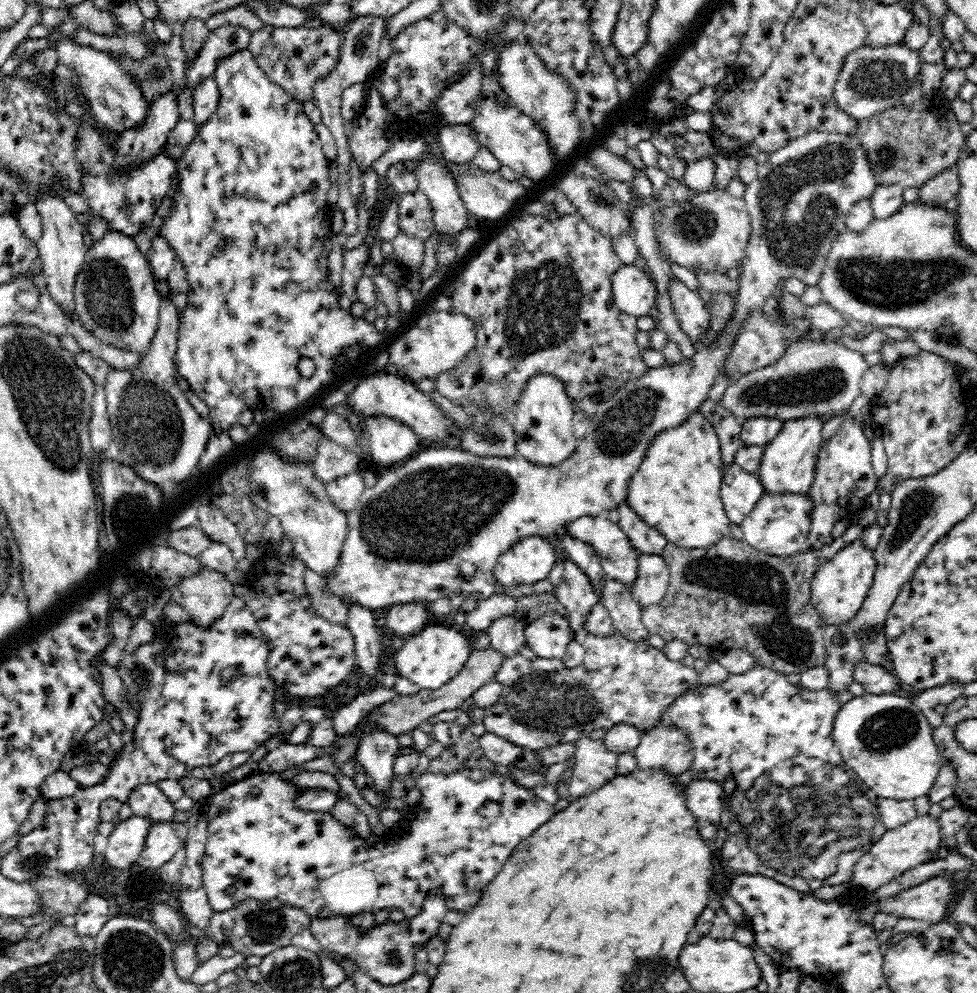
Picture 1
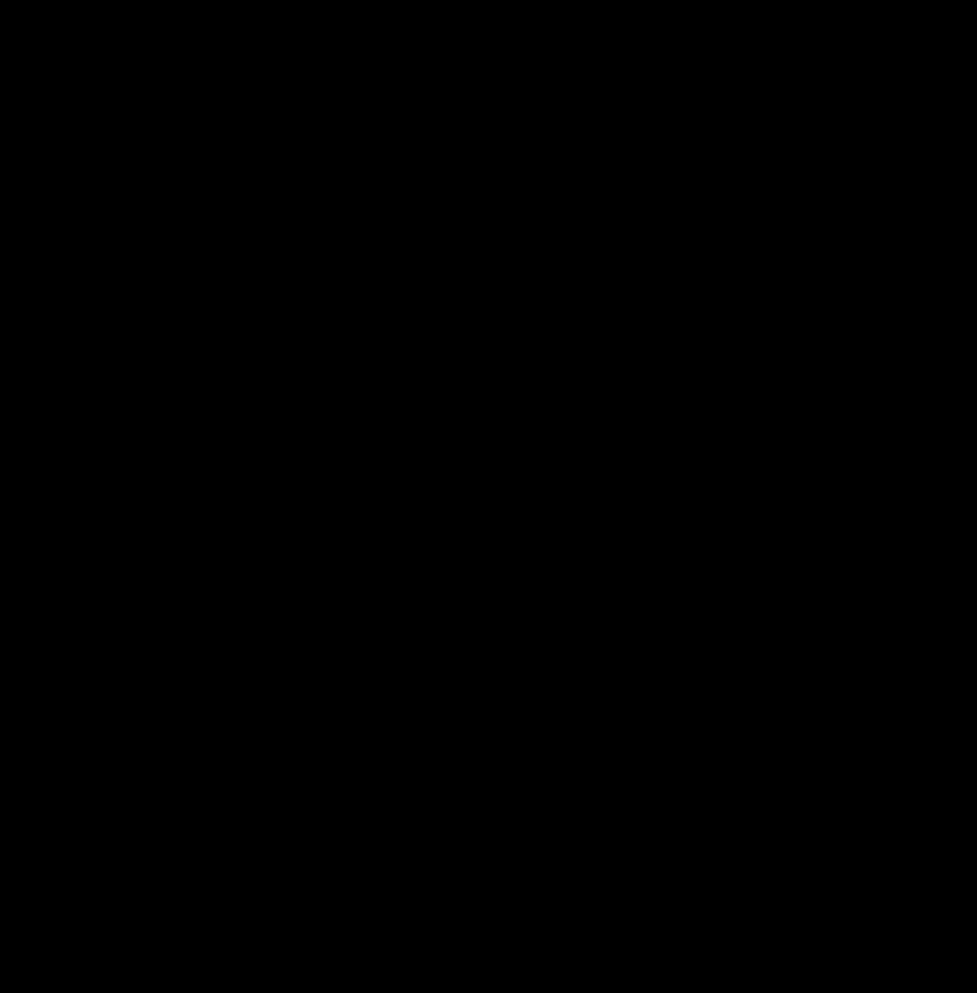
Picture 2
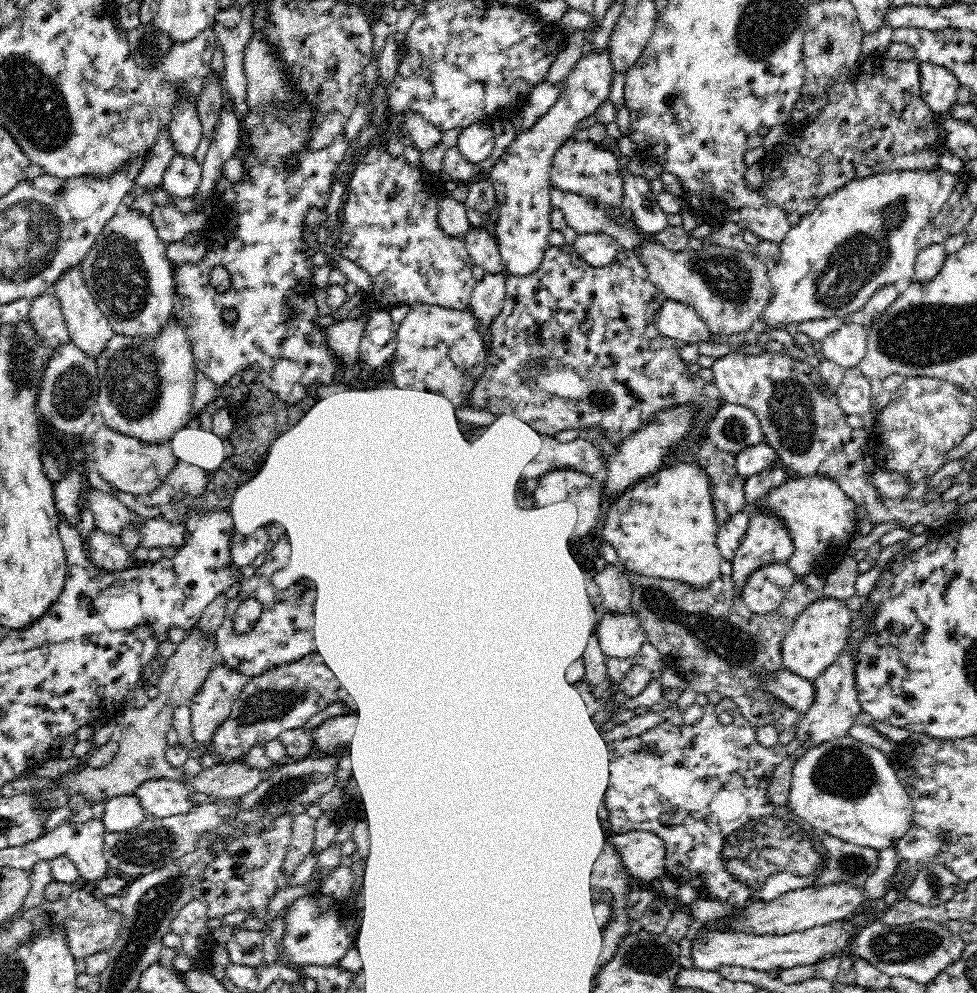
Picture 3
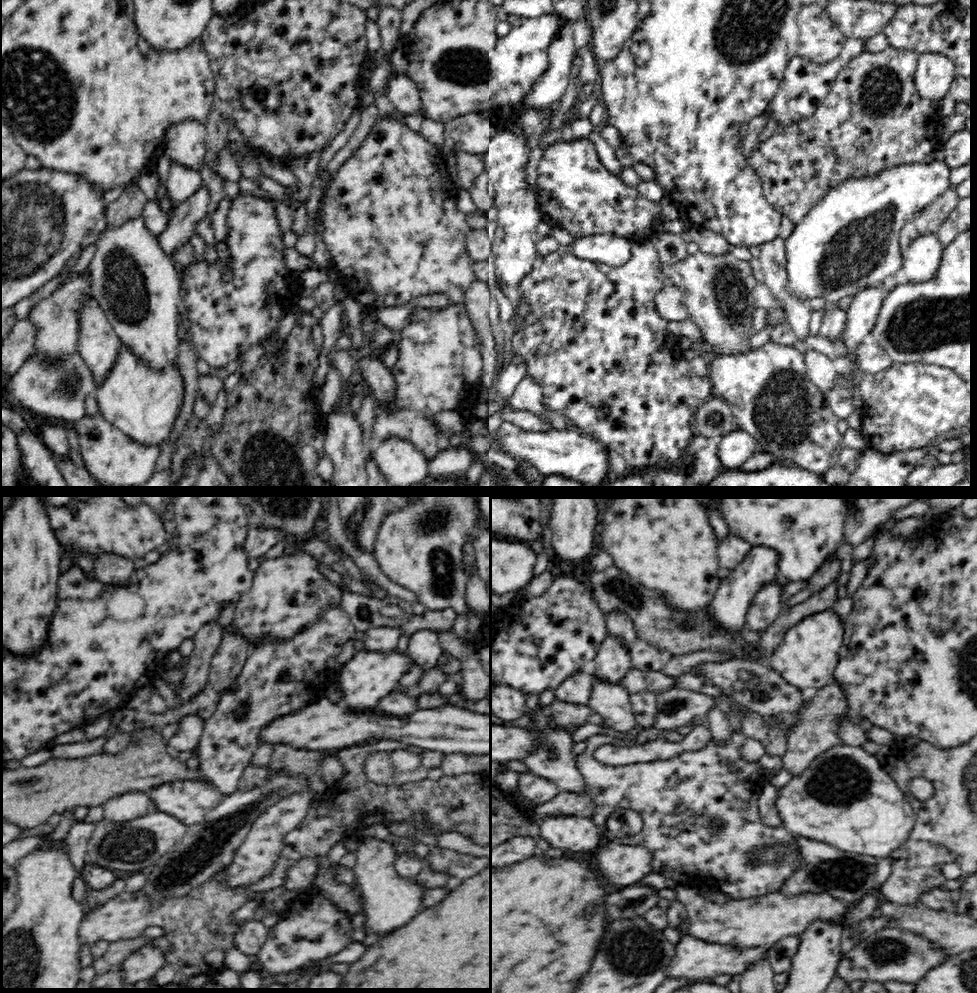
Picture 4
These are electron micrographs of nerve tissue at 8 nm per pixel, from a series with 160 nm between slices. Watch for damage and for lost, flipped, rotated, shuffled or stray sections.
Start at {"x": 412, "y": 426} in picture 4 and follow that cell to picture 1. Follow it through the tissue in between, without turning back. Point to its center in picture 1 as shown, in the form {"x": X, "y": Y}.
{"x": 434, "y": 345}

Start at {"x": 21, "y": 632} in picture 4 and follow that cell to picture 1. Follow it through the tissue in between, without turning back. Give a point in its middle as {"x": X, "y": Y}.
{"x": 28, "y": 402}

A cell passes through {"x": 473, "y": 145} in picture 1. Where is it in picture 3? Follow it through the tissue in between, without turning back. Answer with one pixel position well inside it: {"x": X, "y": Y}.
{"x": 476, "y": 142}

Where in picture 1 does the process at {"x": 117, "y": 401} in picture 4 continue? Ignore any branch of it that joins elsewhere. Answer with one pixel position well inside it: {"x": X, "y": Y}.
{"x": 158, "y": 431}

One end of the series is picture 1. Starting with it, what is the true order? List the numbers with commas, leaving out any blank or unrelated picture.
1, 3, 4

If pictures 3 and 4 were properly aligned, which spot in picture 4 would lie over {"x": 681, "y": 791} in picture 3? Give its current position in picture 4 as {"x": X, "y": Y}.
{"x": 684, "y": 793}

